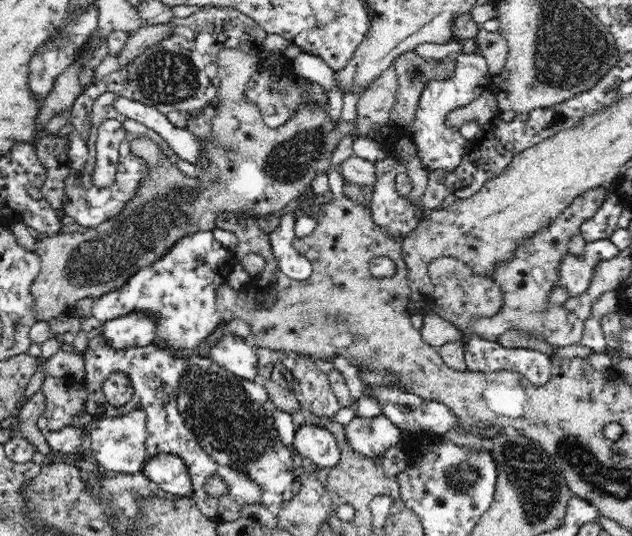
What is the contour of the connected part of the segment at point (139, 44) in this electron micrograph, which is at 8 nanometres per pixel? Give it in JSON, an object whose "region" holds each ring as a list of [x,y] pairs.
{"region":[[[169,22],[150,26],[141,25],[137,31],[130,34],[127,41],[125,41],[125,45],[123,45],[123,49],[116,54],[118,62],[123,66],[133,61],[145,49],[149,49],[151,45],[163,41],[169,35],[173,35],[173,28],[169,26]]]}

